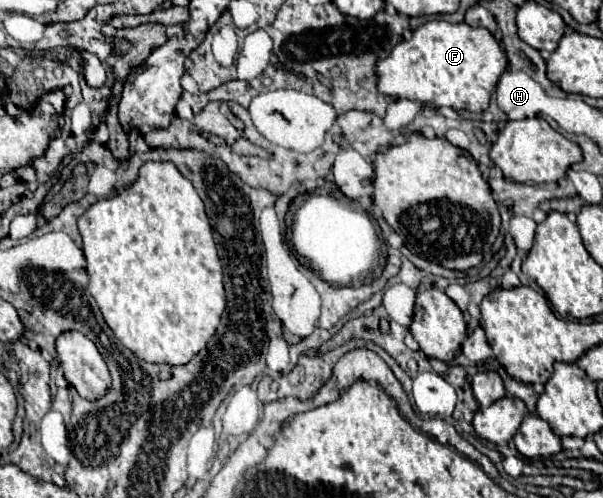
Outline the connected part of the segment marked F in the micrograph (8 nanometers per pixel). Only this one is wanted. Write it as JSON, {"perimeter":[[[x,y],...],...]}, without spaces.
{"perimeter":[[[428,21],[414,29],[408,41],[398,43],[390,57],[380,59],[378,67],[378,91],[396,99],[418,99],[422,103],[432,101],[436,107],[468,109],[482,113],[490,105],[490,95],[508,67],[502,43],[482,27],[470,27],[466,23]]]}

